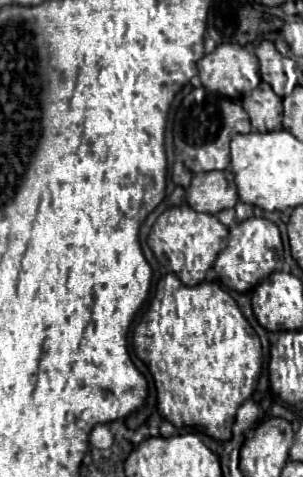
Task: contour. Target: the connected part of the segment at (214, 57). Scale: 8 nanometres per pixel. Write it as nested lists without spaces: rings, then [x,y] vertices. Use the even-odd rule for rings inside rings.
[[[222,43],[198,61],[204,89],[240,101],[260,83],[258,59],[242,45]]]

